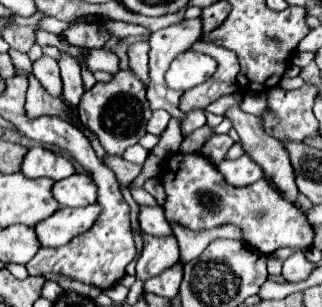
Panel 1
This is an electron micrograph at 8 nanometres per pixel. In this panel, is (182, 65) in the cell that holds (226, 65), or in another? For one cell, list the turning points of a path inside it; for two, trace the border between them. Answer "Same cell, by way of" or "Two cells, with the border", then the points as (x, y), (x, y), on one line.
Two cells, with the border (184, 93), (190, 91), (195, 86), (199, 86), (199, 84), (203, 84), (217, 69), (217, 61), (211, 58), (211, 55), (192, 49)

